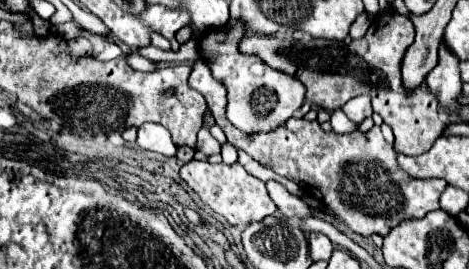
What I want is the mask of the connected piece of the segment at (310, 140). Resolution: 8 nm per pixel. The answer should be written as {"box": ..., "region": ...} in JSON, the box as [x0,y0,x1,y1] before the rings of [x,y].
{"box":[189,59,447,237],"region":[[[203,59],[195,61],[189,85],[199,91],[215,117],[215,123],[225,131],[227,141],[237,149],[249,153],[261,165],[273,169],[277,175],[295,181],[303,193],[321,199],[349,229],[363,237],[385,235],[405,219],[421,219],[425,213],[439,209],[439,197],[447,187],[441,179],[415,179],[397,165],[393,145],[383,139],[381,127],[373,125],[369,133],[335,133],[323,131],[317,121],[291,117],[285,125],[269,133],[241,133],[225,117],[225,87],[213,79]]]}

